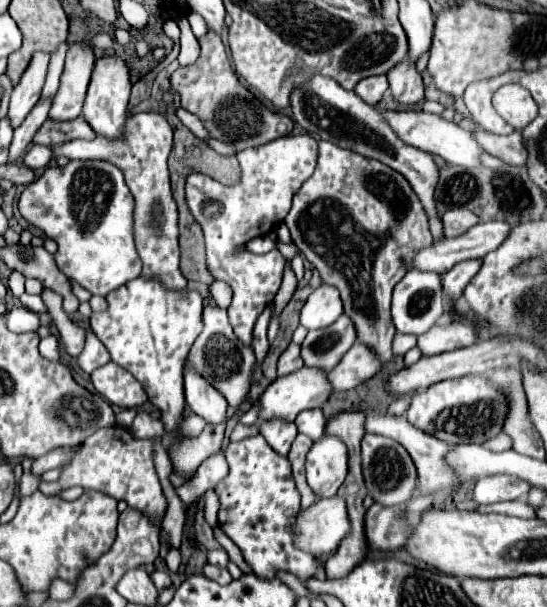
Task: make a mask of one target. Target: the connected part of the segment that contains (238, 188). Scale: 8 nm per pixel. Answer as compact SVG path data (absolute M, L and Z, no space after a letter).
M307 134L285 136L261 148L247 148L237 154L237 159L240 159L243 169L237 184L223 186L213 178L195 172L187 178L185 198L191 214L201 224L205 234L207 270L215 280L227 282L232 288L233 302L227 309L229 322L237 338L243 344L251 344L251 332L259 314L281 286L285 258L277 249L269 254L253 254L245 248L245 244L255 236L269 234L283 222L293 196L317 166L317 142Z

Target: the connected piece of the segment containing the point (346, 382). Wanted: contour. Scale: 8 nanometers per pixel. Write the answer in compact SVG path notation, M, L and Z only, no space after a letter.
M355 342L353 348L341 358L341 362L327 374L333 390L351 390L371 376L375 376L381 370L379 356L373 354L373 350L361 342Z

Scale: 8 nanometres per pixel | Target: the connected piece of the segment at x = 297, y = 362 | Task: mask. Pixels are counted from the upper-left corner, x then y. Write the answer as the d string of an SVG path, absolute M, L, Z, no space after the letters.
M291 342L289 348L281 354L279 358L279 366L277 366L277 374L279 376L285 376L297 368L303 366L303 360L301 360L301 344L295 344Z

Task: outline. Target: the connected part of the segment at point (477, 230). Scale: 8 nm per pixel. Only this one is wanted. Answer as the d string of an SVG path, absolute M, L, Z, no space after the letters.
M479 222L469 232L457 238L443 238L439 242L433 242L433 246L421 250L413 260L415 268L443 274L457 262L483 258L491 250L497 250L509 236L509 232L511 224L507 222Z

